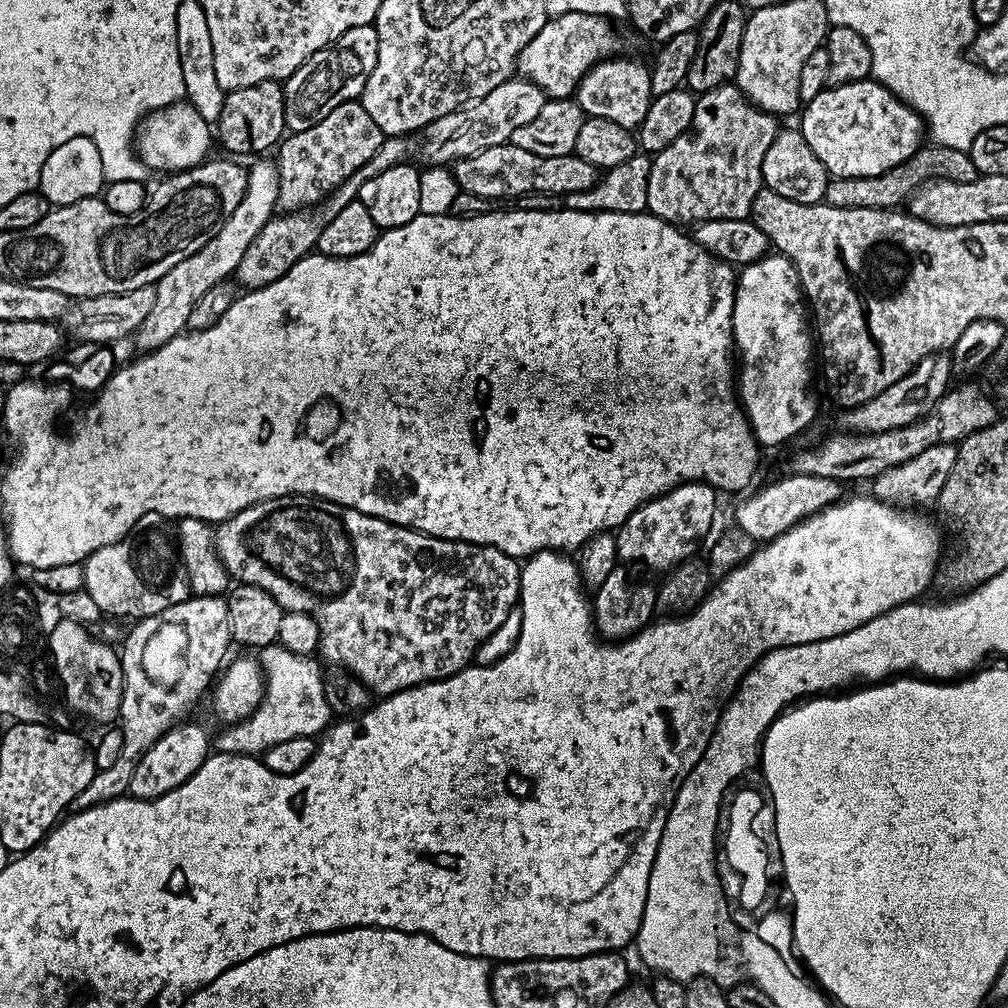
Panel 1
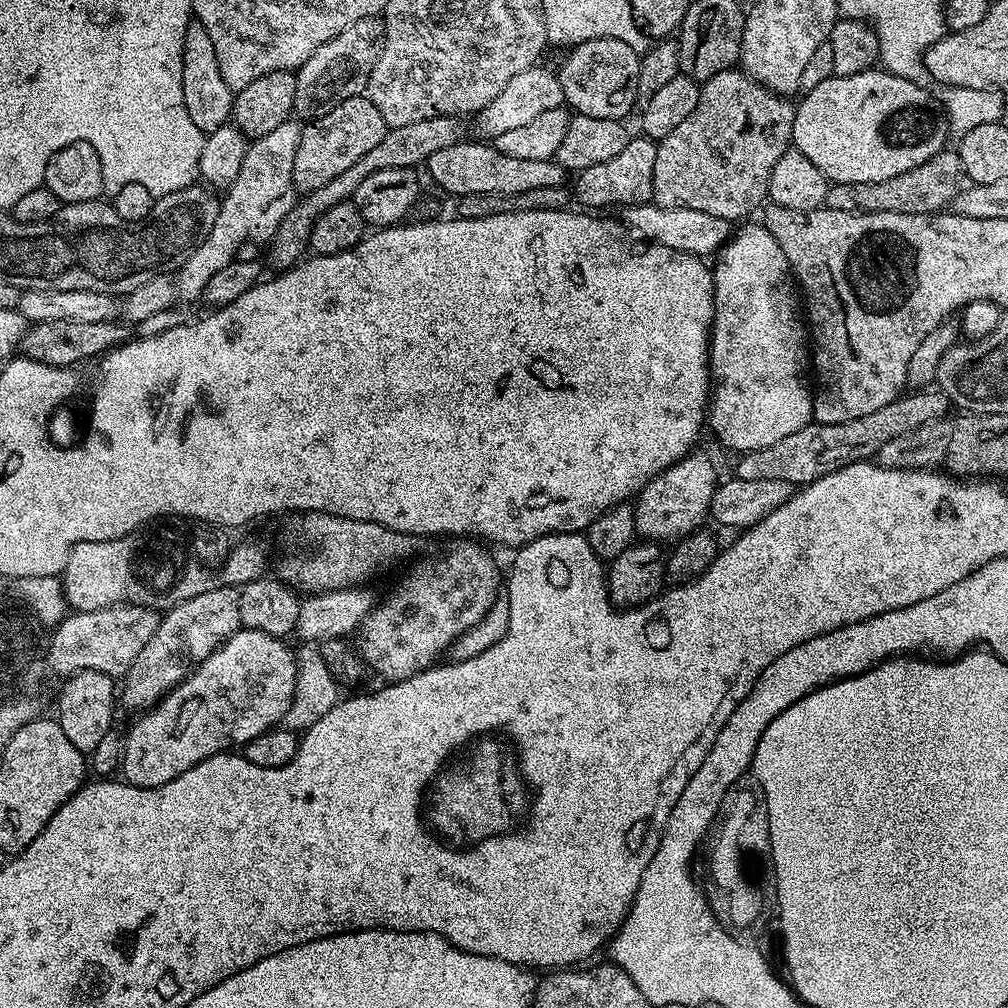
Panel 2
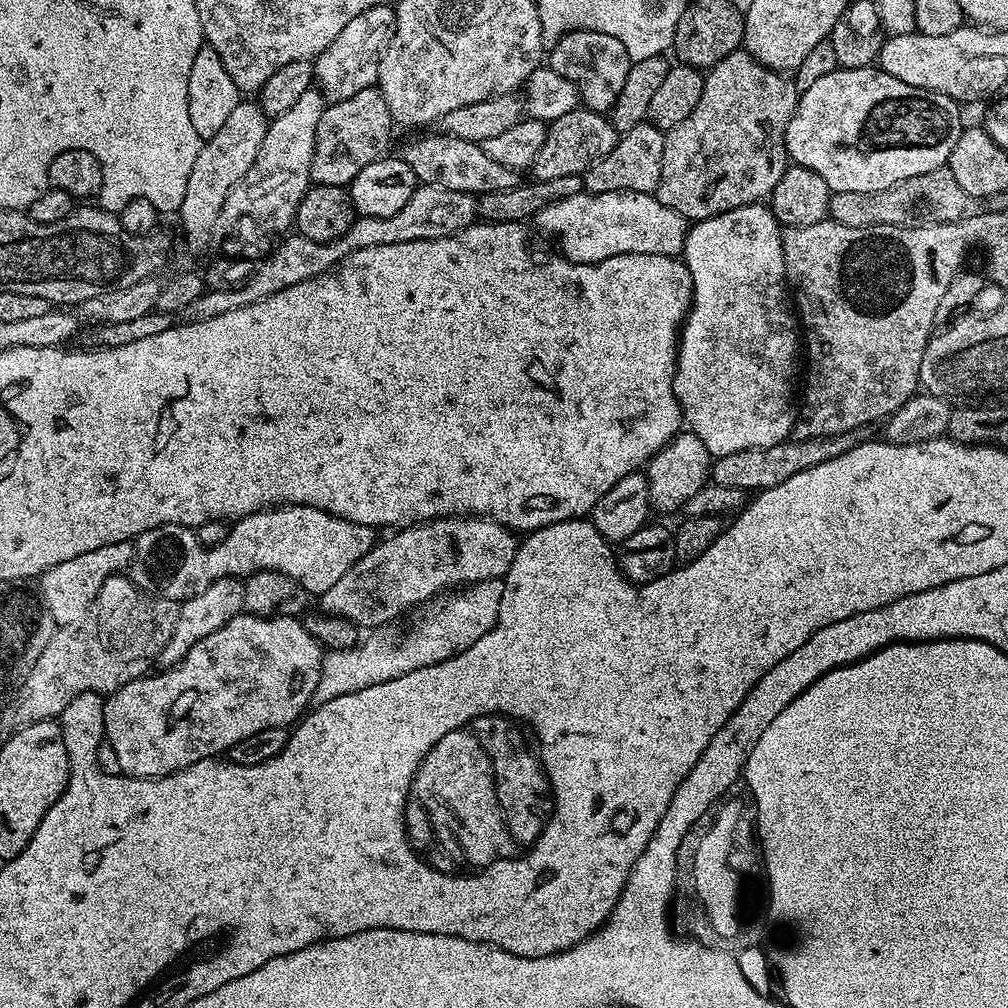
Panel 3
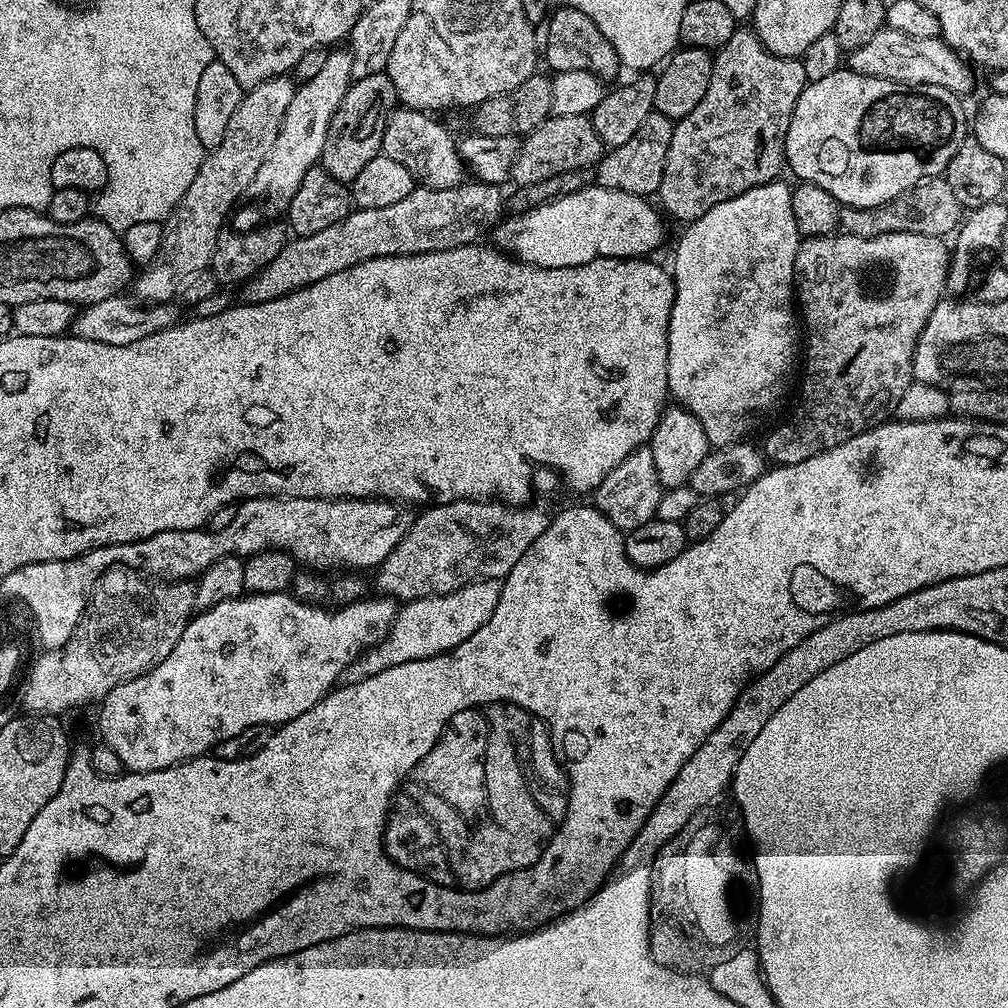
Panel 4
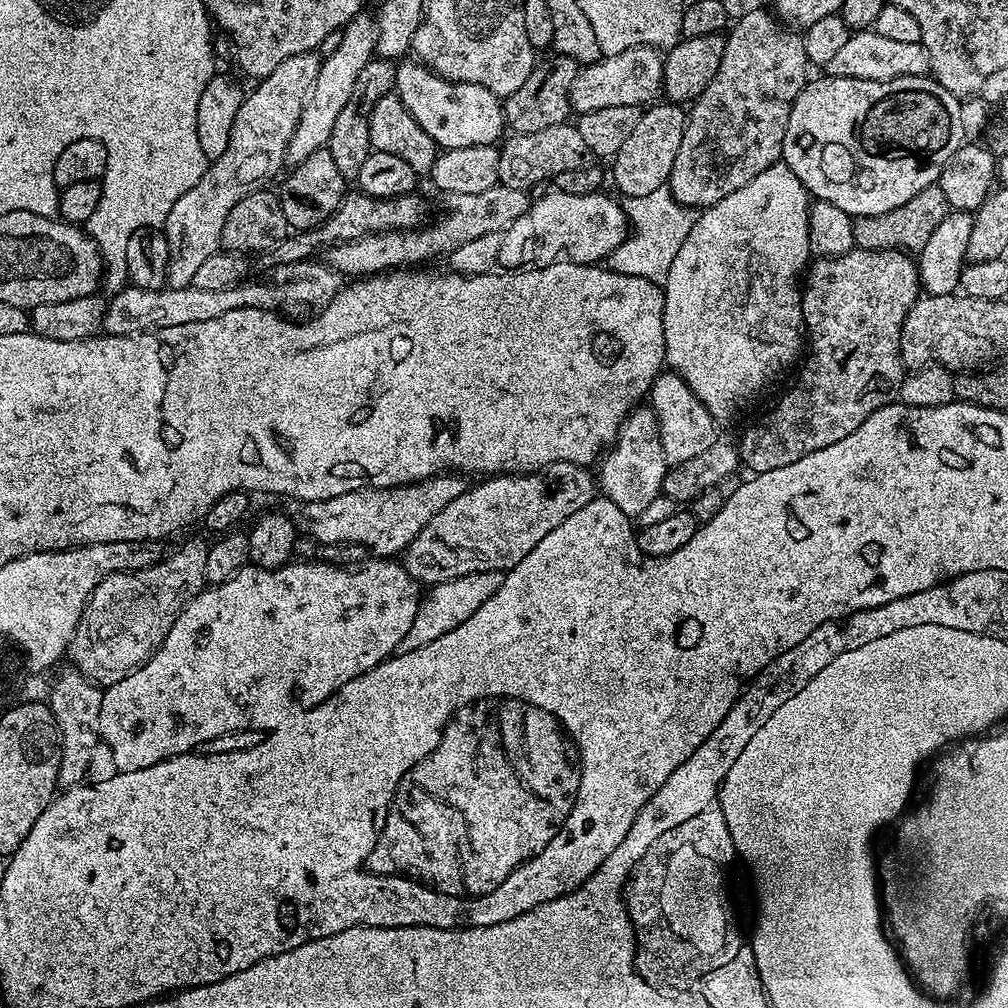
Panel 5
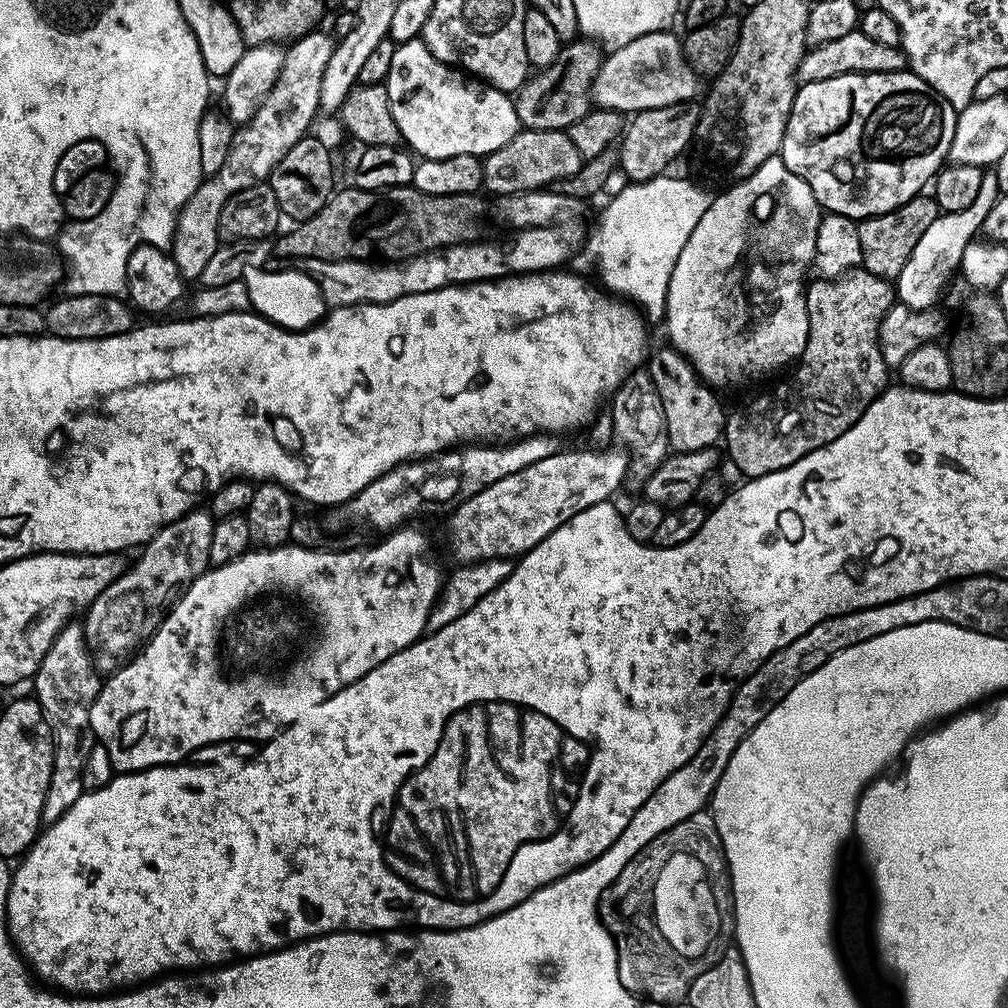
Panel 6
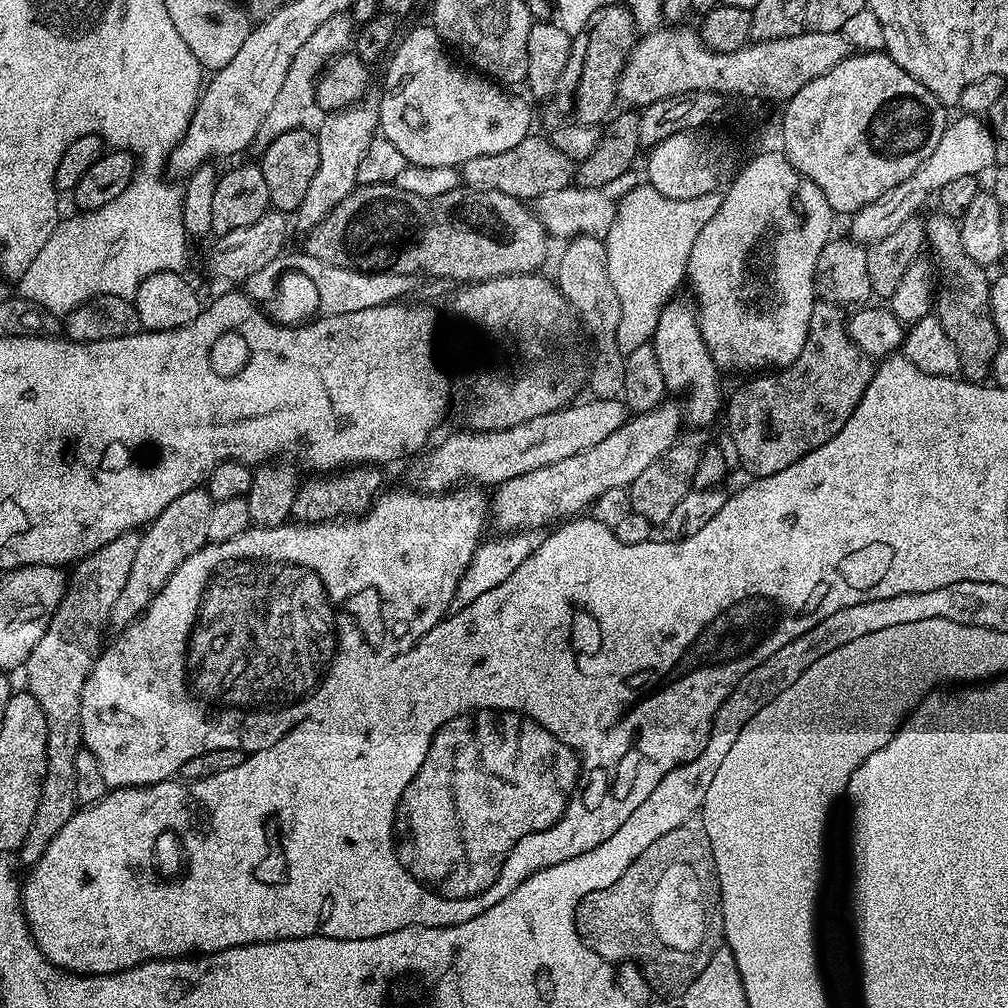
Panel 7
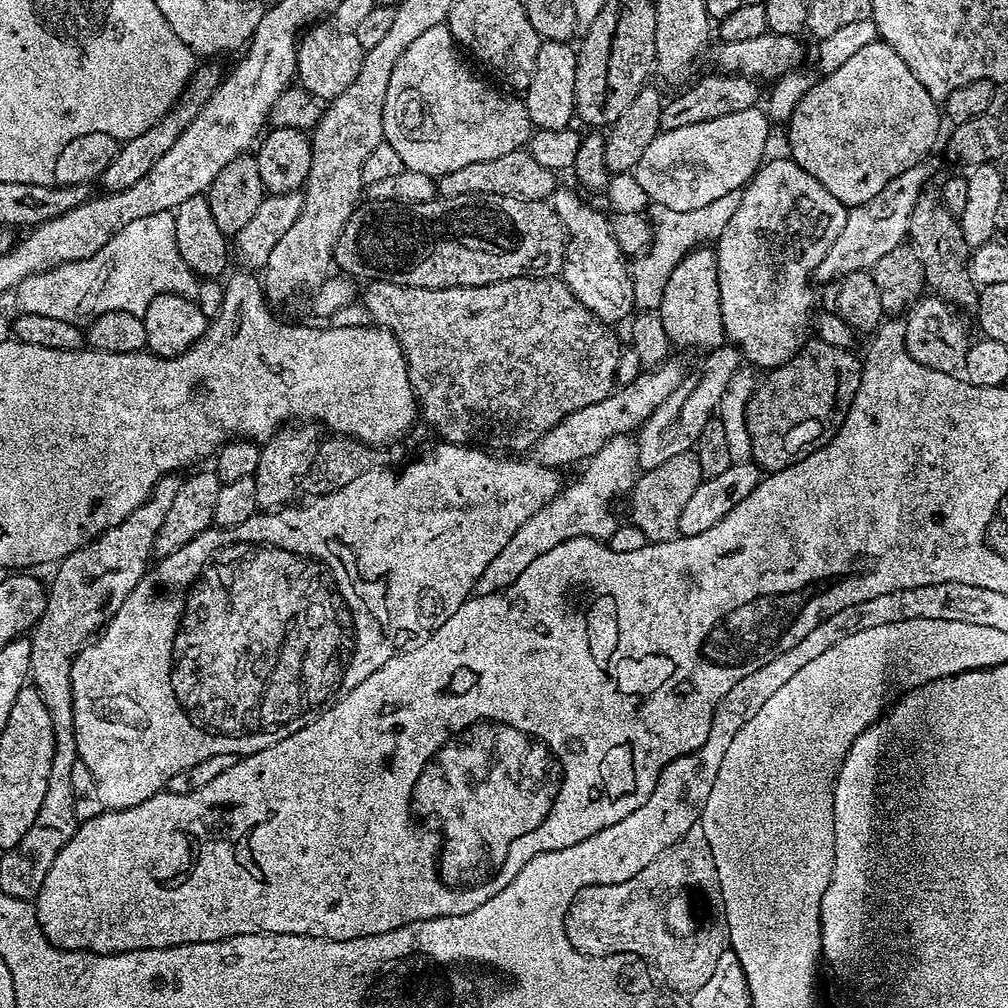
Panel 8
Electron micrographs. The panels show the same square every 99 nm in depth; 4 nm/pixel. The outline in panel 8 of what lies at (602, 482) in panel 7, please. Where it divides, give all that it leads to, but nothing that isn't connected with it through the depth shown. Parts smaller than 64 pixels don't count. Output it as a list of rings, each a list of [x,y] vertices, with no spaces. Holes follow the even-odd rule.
[[[732,344],[717,345],[709,349],[696,366],[690,368],[684,375],[674,393],[662,402],[658,409],[650,414],[646,422],[637,429],[635,437],[636,462],[641,471],[654,469],[659,463],[674,458],[675,454],[691,451],[701,434],[703,426],[713,417],[720,405],[722,394],[729,385],[730,378],[741,367],[742,357],[739,349]]]

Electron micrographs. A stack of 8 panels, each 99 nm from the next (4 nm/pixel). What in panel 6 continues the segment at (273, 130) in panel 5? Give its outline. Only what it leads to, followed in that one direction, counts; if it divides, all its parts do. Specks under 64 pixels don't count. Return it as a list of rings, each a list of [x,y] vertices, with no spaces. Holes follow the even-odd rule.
[[[310,31],[287,45],[284,65],[274,86],[265,94],[264,101],[256,107],[247,124],[233,135],[230,154],[226,154],[222,170],[201,180],[198,190],[194,190],[181,210],[176,220],[176,232],[172,236],[170,255],[185,281],[199,281],[202,270],[206,270],[206,262],[210,262],[214,250],[220,247],[220,219],[228,199],[250,186],[265,183],[278,162],[282,162],[286,150],[309,135],[311,128],[308,127],[320,109],[322,76],[334,47],[333,37],[325,32]]]

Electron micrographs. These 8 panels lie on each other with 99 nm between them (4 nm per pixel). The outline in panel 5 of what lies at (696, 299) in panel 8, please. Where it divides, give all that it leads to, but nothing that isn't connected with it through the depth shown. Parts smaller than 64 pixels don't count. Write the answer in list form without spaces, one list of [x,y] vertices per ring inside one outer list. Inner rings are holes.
[[[661,371],[652,383],[650,406],[660,423],[660,437],[662,438],[662,454],[669,466],[687,462],[698,454],[703,454],[711,444],[718,439],[717,421],[713,420],[702,402],[690,386],[676,372]]]

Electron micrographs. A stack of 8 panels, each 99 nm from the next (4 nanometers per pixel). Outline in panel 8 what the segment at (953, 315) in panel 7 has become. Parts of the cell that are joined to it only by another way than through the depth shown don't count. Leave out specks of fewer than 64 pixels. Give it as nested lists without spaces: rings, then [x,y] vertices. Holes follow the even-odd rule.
[[[925,190],[918,202],[914,202],[914,208],[910,210],[906,240],[922,262],[925,285],[941,300],[949,301],[961,309],[975,309],[978,286],[972,281],[968,269],[969,246],[962,236],[959,219],[950,210],[946,210],[935,191]]]

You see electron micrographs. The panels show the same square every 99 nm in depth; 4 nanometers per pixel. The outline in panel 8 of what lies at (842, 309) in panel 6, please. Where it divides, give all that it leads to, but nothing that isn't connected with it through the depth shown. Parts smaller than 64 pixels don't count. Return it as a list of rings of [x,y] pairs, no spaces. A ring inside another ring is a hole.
[[[809,339],[781,368],[771,369],[768,376],[757,383],[752,391],[744,422],[748,431],[752,460],[757,468],[765,473],[781,472],[786,466],[814,454],[822,446],[826,446],[834,438],[834,434],[842,426],[860,385],[861,361],[856,360],[855,351],[846,348],[826,346],[826,342]]]

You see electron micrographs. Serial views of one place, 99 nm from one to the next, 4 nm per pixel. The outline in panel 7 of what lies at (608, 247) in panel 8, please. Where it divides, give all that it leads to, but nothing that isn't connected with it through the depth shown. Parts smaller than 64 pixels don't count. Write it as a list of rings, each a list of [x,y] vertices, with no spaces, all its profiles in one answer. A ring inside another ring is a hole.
[[[575,236],[569,239],[565,246],[555,279],[558,289],[577,319],[582,320],[594,344],[592,364],[588,366],[586,374],[586,384],[588,390],[591,390],[589,393],[597,400],[619,399],[625,388],[625,355],[618,348],[616,341],[621,308],[608,276],[605,241],[590,236]]]

